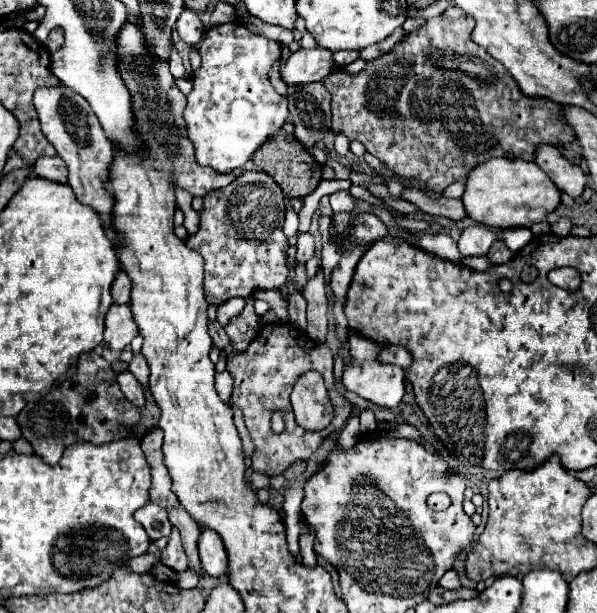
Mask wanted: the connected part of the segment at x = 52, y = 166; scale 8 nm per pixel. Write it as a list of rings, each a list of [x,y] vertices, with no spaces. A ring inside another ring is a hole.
[[[61,156],[39,158],[33,168],[35,168],[35,174],[41,178],[61,182],[61,184],[67,182],[67,168],[65,168],[65,162],[61,160]]]

